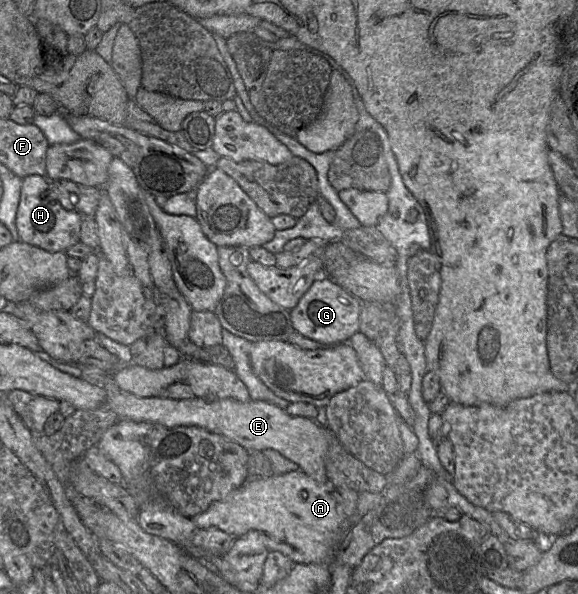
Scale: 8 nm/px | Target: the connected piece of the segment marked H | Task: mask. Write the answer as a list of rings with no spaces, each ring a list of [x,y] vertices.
[[[29,175],[22,179],[20,201],[16,214],[19,240],[50,252],[65,252],[80,242],[83,216],[77,210],[62,207],[52,192],[50,180],[41,175]]]

